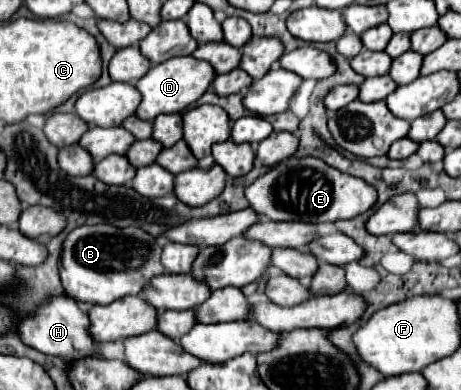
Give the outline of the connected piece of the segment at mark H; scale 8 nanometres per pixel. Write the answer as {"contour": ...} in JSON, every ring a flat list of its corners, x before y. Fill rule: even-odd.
{"contour":[[70,296,52,298,50,302,46,302,46,306,38,308,34,316,28,316,26,320,20,320,16,326,18,326,20,338,26,344,30,344,32,348,36,348,44,354,60,356,68,362,74,362,74,360,86,358,86,356,100,356,100,348,88,332,90,330,90,318,88,318,88,314,84,314,78,308,76,300,72,300]]}

